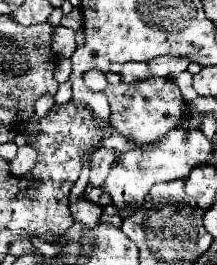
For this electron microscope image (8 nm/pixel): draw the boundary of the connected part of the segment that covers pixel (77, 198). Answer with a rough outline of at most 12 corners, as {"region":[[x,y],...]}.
{"region":[[87,154],[79,180],[71,190],[69,208],[75,222],[93,228],[99,224],[103,208],[83,198],[89,182],[91,156]]}

